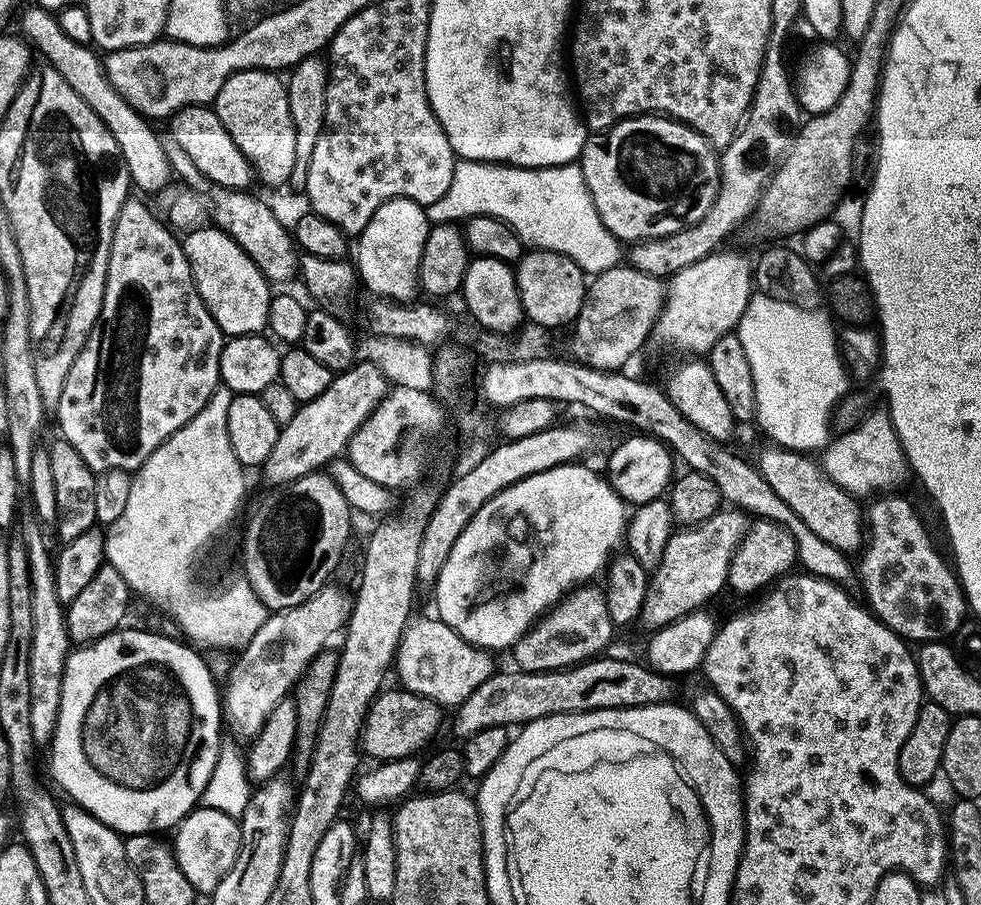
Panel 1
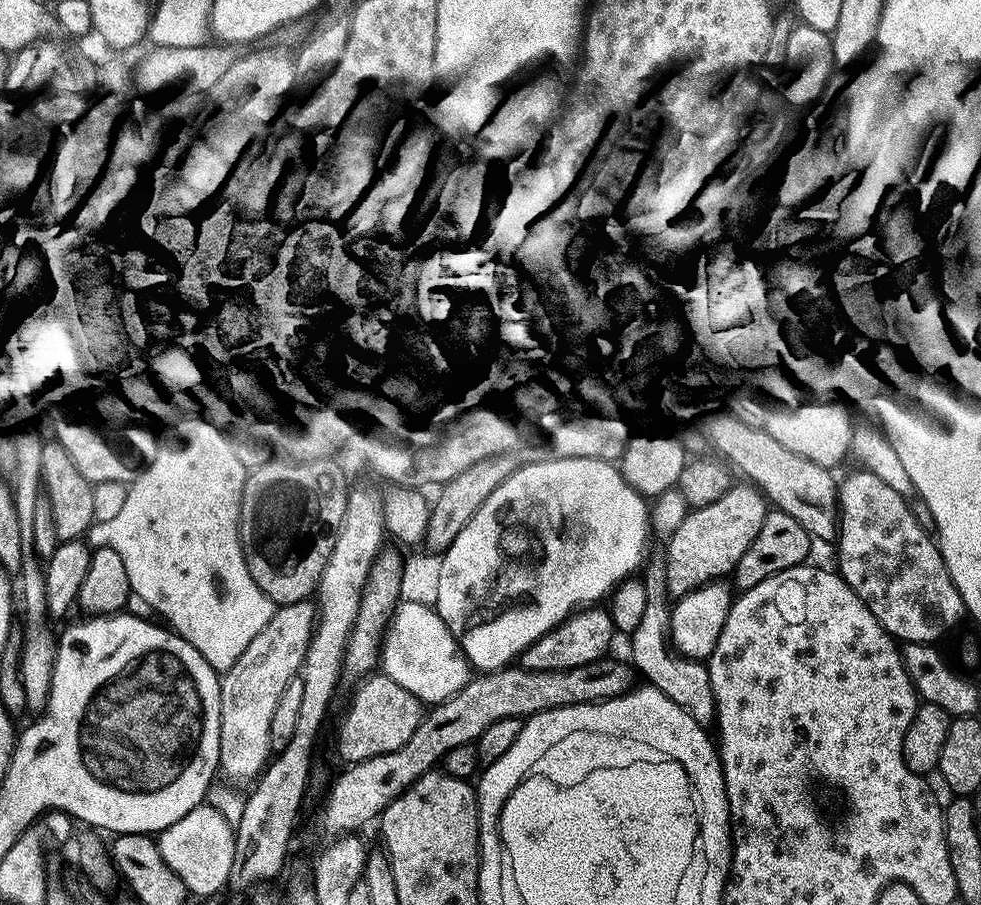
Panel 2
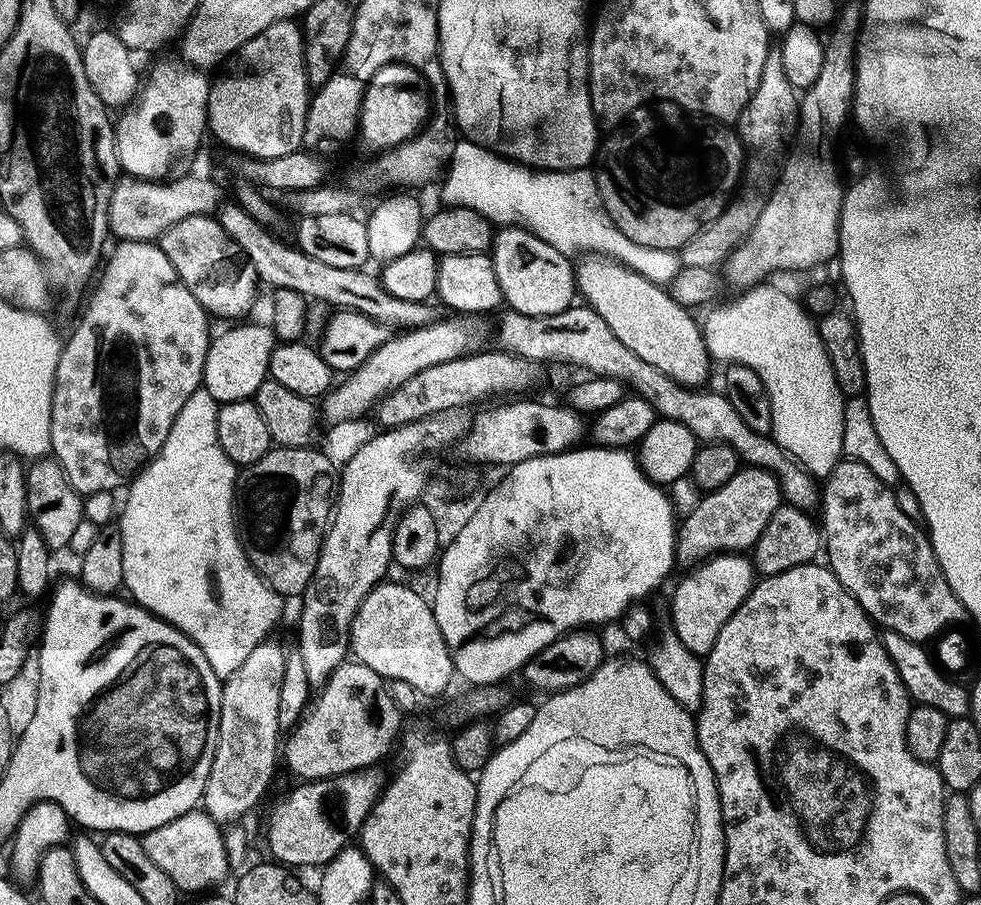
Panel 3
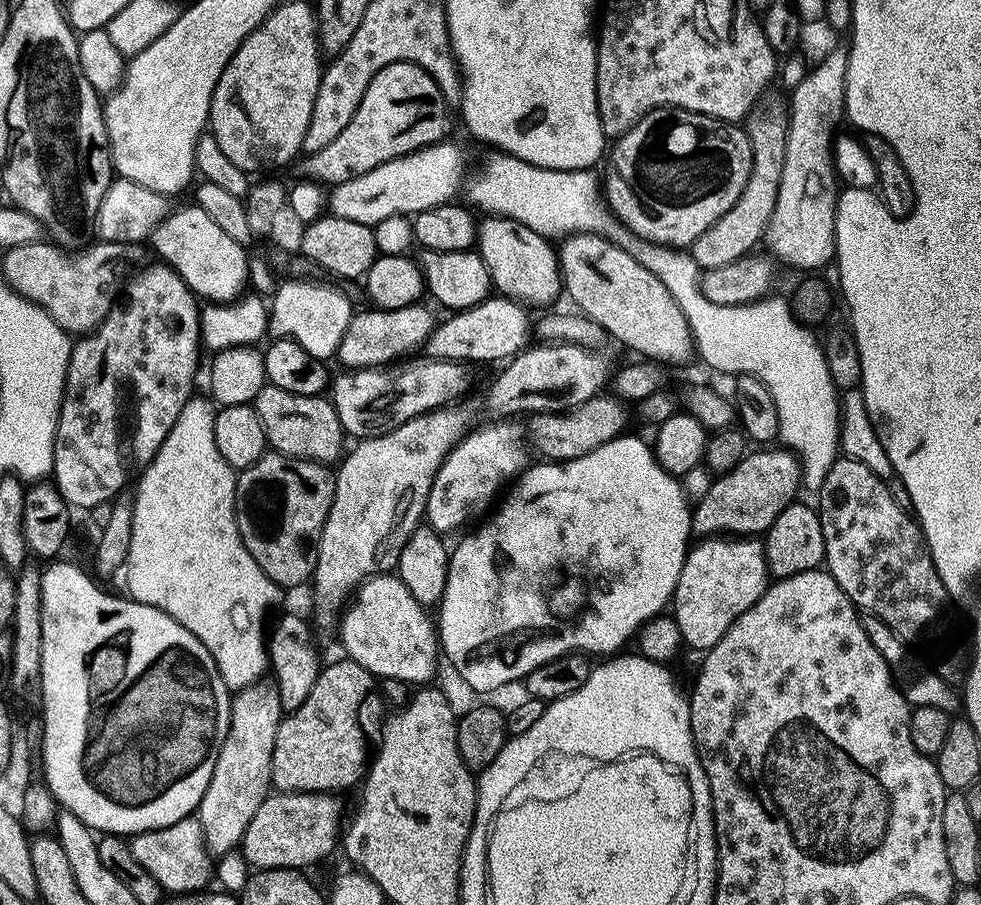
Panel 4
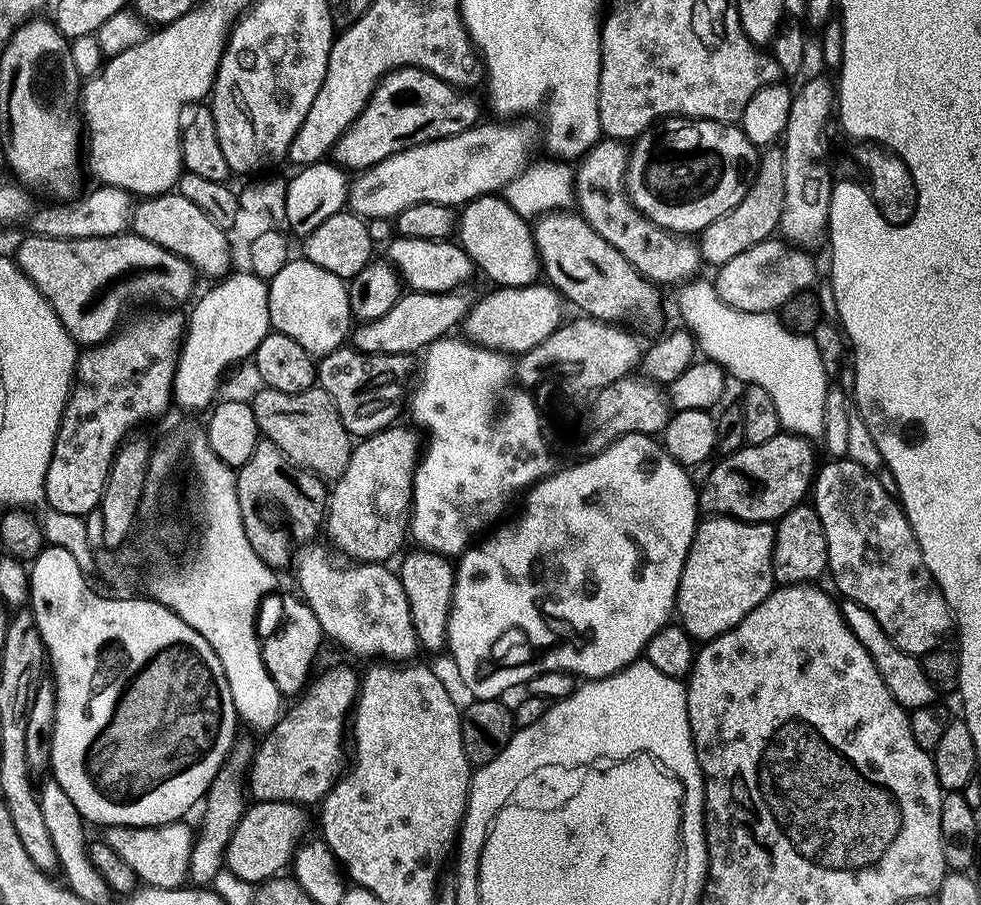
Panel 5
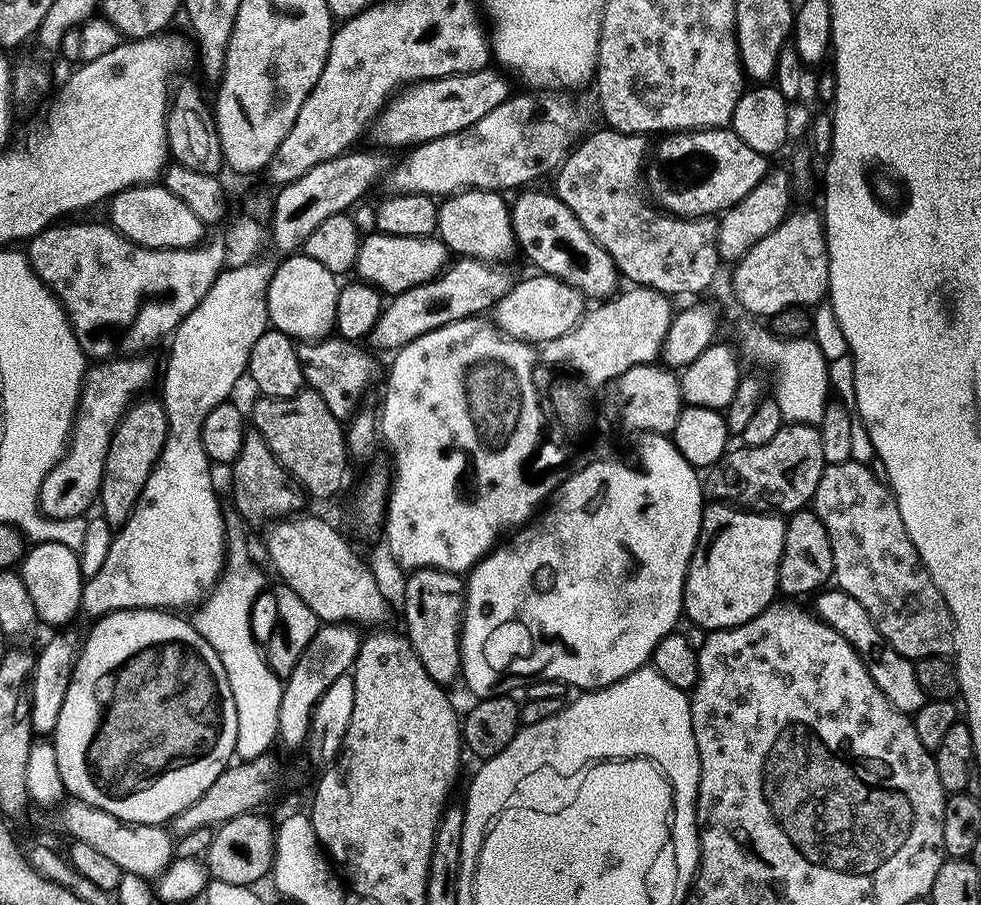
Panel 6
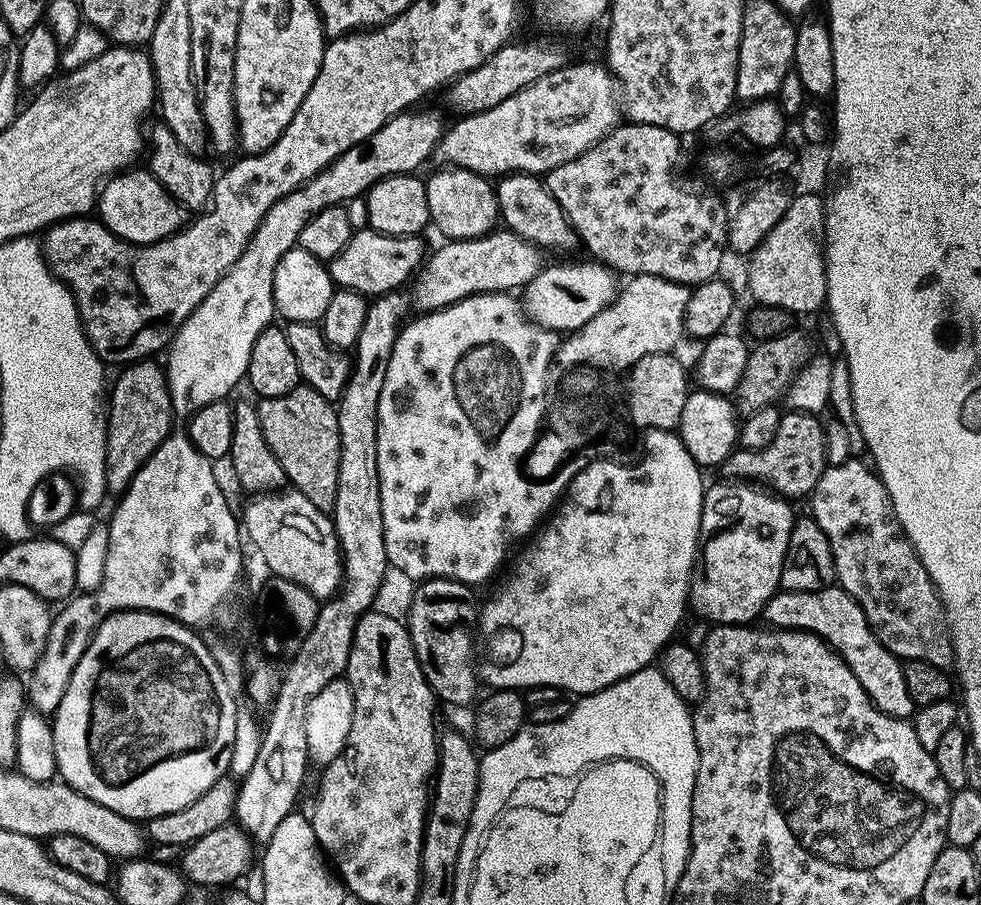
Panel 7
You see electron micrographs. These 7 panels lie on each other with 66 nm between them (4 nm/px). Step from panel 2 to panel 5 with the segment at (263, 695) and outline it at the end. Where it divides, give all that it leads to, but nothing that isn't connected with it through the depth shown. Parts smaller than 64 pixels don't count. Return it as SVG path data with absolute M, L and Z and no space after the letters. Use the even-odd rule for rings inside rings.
M243 742L237 743L228 759L224 761L224 767L221 768L220 773L212 780L208 794L202 801L204 825L201 826L200 832L198 828L195 833L192 845L192 861L188 863L187 879L193 885L211 885L215 875L222 869L224 851L230 842L230 834L234 834L234 826L238 826L246 807L245 776L249 770L249 764L252 762L253 753L251 747L248 749Z

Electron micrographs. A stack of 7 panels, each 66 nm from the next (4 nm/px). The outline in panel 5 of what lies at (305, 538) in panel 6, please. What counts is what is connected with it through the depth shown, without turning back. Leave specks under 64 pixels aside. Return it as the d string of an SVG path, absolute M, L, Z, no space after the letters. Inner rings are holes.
M305 543L304 549L295 553L294 569L299 595L318 614L325 637L356 656L411 661L418 645L414 622L410 622L410 602L406 602L399 575L380 562L341 562L316 543Z

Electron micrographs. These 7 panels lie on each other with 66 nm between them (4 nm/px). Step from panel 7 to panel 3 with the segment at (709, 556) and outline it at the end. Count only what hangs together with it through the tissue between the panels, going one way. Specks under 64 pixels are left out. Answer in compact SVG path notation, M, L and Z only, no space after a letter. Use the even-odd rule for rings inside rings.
M721 554L705 560L703 564L697 564L691 569L692 576L688 576L676 588L672 596L672 604L680 608L680 625L678 631L684 645L695 656L707 657L708 653L720 643L720 631L726 626L728 619L742 606L742 602L752 593L758 580L758 573L749 557L744 554Z

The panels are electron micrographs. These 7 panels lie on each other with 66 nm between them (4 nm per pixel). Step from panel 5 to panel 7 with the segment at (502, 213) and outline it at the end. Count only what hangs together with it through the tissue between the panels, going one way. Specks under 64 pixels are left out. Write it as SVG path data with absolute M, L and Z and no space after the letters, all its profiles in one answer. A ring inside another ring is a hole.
M445 167L427 177L426 202L430 206L430 221L444 235L445 241L473 240L487 236L497 227L500 207L496 201L496 190L491 179L466 169Z

